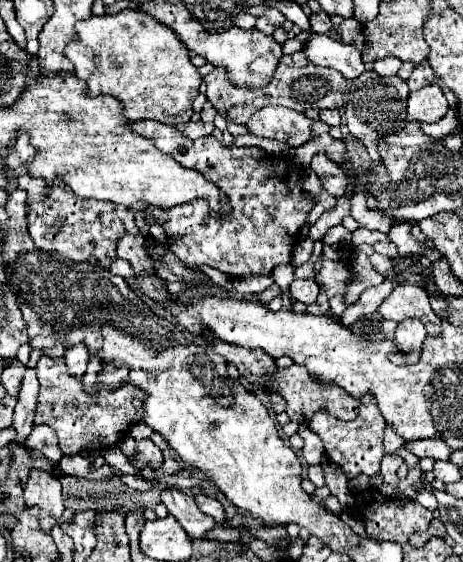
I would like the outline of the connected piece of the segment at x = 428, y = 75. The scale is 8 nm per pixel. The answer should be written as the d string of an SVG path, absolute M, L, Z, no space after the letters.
M421 62L421 64L413 70L413 74L409 76L407 84L409 84L409 90L419 90L419 88L423 88L423 86L427 86L427 84L435 84L435 74L433 74L431 66L429 66L427 62Z

